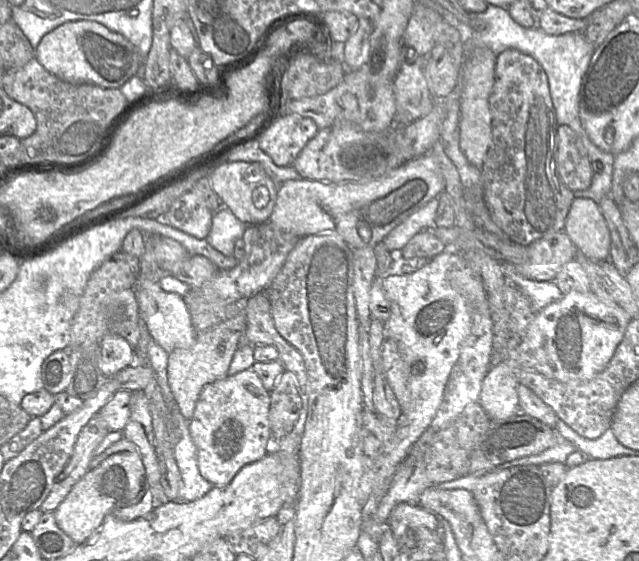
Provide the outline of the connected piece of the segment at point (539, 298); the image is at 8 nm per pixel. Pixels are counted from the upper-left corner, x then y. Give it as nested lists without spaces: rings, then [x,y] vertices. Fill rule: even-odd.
[[[501,263],[502,273],[513,285],[528,297],[532,308],[538,312],[549,304],[560,300],[563,295],[553,281],[529,280],[519,275],[516,269],[508,264]]]

